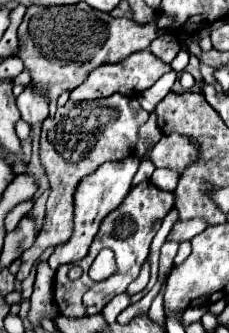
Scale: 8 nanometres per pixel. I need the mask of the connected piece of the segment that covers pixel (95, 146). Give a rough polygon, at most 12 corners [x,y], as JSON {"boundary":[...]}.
{"boundary":[[116,93],[42,123],[46,219],[18,281],[72,233],[72,195],[138,143],[146,111]]}

